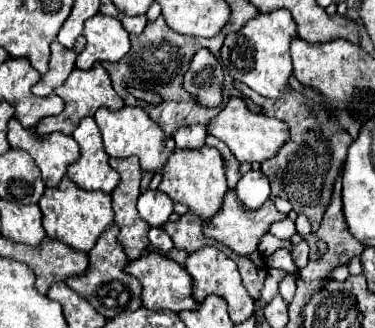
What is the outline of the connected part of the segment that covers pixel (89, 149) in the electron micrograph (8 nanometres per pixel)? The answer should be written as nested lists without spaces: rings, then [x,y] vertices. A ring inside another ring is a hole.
[[[94,118],[80,120],[72,138],[80,144],[82,156],[68,168],[68,178],[82,190],[100,190],[112,194],[112,190],[118,186],[118,174],[108,164],[102,134]]]

